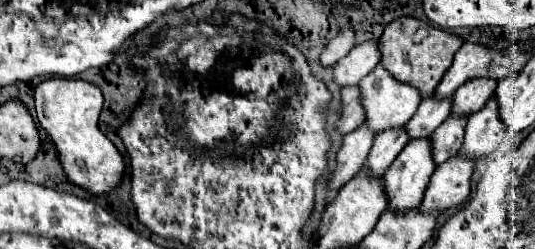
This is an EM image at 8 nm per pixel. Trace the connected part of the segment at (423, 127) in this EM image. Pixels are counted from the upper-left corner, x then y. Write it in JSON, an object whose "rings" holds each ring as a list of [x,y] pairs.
{"rings":[[[429,95],[421,101],[417,113],[407,123],[407,133],[411,139],[429,137],[451,113],[451,99],[443,99],[443,103],[435,103],[435,95]]]}

